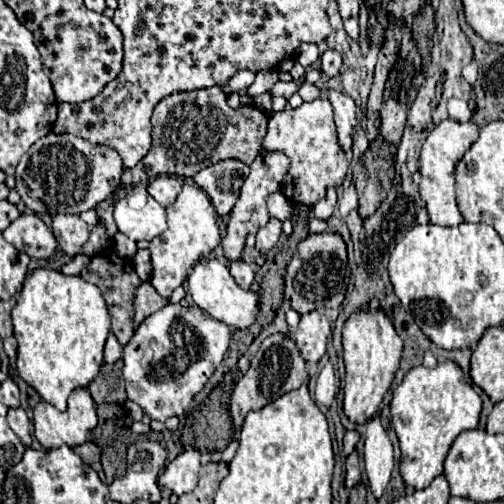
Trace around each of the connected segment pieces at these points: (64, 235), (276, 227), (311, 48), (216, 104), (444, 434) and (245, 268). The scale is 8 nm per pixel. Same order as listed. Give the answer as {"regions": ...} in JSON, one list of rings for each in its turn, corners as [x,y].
{"regions":[[[[58,214],[52,220],[52,230],[58,240],[58,246],[64,254],[76,256],[82,252],[84,242],[90,236],[90,226],[80,220],[80,216],[72,214]]],[[[270,218],[270,222],[264,228],[260,228],[256,234],[256,250],[268,252],[270,248],[274,248],[280,234],[282,234],[282,222],[276,218]]],[[[302,44],[298,48],[296,58],[298,58],[298,62],[302,66],[312,66],[318,60],[318,48],[316,48],[316,44]]],[[[222,86],[208,90],[176,92],[162,98],[152,114],[152,148],[150,152],[122,176],[122,186],[148,182],[150,178],[168,176],[194,176],[204,166],[216,164],[226,158],[236,158],[250,164],[262,148],[268,116],[252,106],[232,110],[226,102]]],[[[444,362],[434,370],[424,366],[412,368],[394,390],[390,410],[392,426],[398,434],[402,450],[400,476],[406,486],[422,490],[442,474],[444,458],[456,436],[464,430],[478,428],[482,400],[472,384],[464,380],[462,370],[454,362]]],[[[232,260],[230,262],[230,274],[244,288],[250,288],[254,284],[254,272],[252,272],[252,268],[244,260]]]]}

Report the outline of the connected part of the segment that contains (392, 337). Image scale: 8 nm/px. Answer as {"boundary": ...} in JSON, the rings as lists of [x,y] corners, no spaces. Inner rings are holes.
{"boundary":[[[364,306],[364,310],[354,310],[350,318],[344,322],[342,350],[346,368],[344,414],[356,424],[364,424],[380,410],[382,398],[394,380],[402,356],[402,338],[396,334],[392,320],[384,314],[384,310],[372,310]]]}

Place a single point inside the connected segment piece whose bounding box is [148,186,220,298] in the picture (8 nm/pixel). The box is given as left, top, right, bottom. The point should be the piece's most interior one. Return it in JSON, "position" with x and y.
{"position":[192,233]}

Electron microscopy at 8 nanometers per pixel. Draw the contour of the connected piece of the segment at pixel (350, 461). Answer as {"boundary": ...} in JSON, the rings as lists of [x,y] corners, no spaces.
{"boundary":[[[356,450],[346,458],[346,488],[354,488],[360,482],[360,466],[358,466],[358,454]]]}

